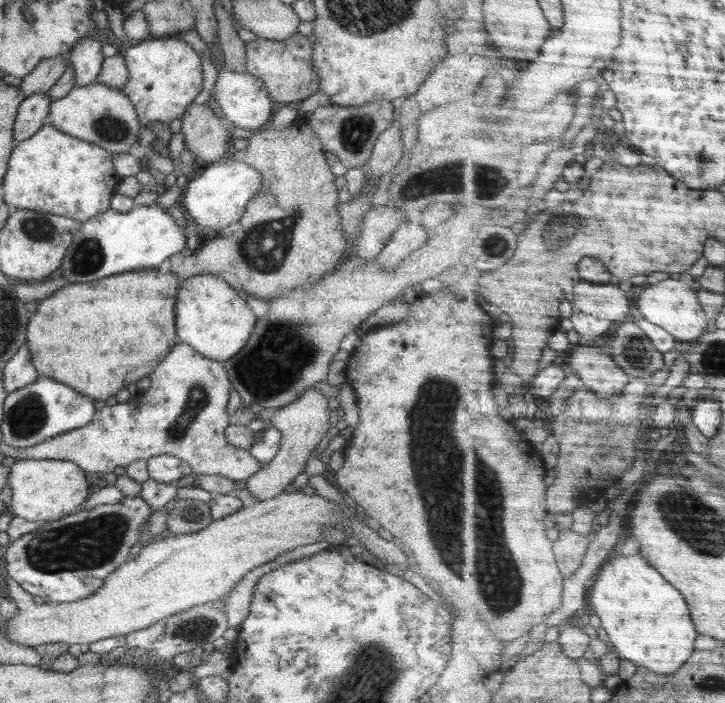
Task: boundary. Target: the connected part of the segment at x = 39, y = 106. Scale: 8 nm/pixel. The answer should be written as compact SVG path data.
M34 93L21 102L14 124L16 142L33 136L47 121L50 108L48 93Z

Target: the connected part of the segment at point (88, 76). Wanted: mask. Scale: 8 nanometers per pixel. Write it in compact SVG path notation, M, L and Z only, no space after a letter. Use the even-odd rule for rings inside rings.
M86 35L79 39L68 52L68 62L74 67L76 85L86 86L97 82L98 73L105 59L102 46L100 41L93 40L90 35Z

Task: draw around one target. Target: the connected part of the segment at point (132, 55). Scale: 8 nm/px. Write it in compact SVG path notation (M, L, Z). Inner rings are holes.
M178 35L146 37L138 44L128 46L125 53L123 58L128 81L120 90L136 108L140 125L145 126L149 122L172 124L173 120L184 116L202 91L202 62L194 48Z

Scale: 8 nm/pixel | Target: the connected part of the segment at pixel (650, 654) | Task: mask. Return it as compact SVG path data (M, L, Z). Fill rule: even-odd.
M617 553L606 562L592 588L589 606L590 611L600 617L601 627L607 631L610 642L616 644L621 658L632 660L639 667L674 674L696 652L700 632L692 622L684 594L650 566L644 556Z

